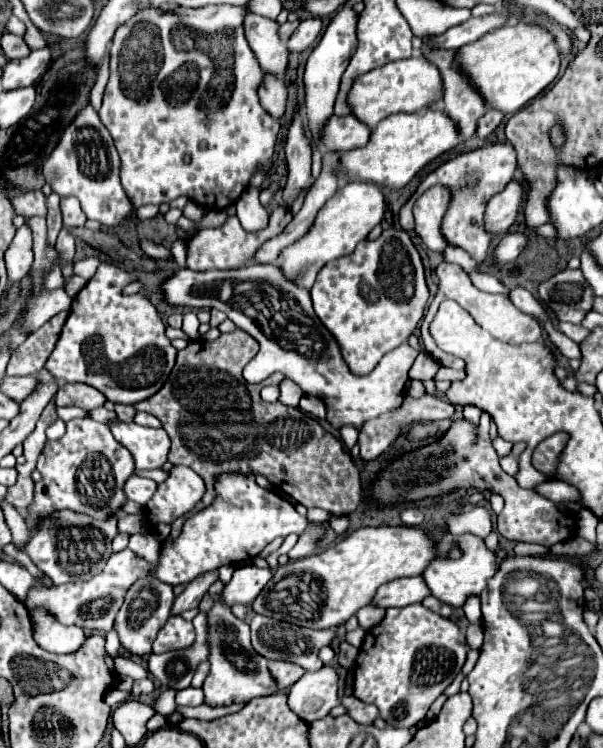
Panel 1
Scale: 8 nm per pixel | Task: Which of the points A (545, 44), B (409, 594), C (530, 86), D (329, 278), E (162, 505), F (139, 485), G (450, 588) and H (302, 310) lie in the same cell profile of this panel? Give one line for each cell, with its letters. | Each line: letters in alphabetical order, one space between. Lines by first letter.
A C
B
D
E
F
G
H

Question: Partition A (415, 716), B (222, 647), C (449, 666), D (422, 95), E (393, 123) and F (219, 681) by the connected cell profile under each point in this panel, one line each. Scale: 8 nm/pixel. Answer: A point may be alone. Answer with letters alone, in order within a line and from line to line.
A C
B F
D
E

